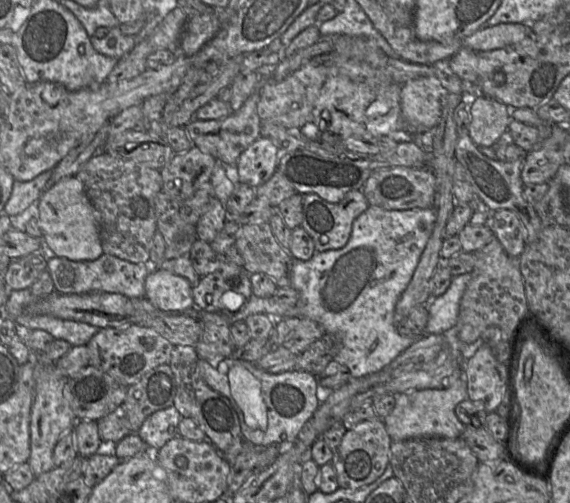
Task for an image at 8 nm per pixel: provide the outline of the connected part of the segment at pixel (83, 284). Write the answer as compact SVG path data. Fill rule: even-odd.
M102 253L93 261L73 261L64 257L50 256L47 269L56 292L61 294L85 294L108 292L122 294L129 299L145 297L145 279L152 270L148 263L132 263L116 256Z

